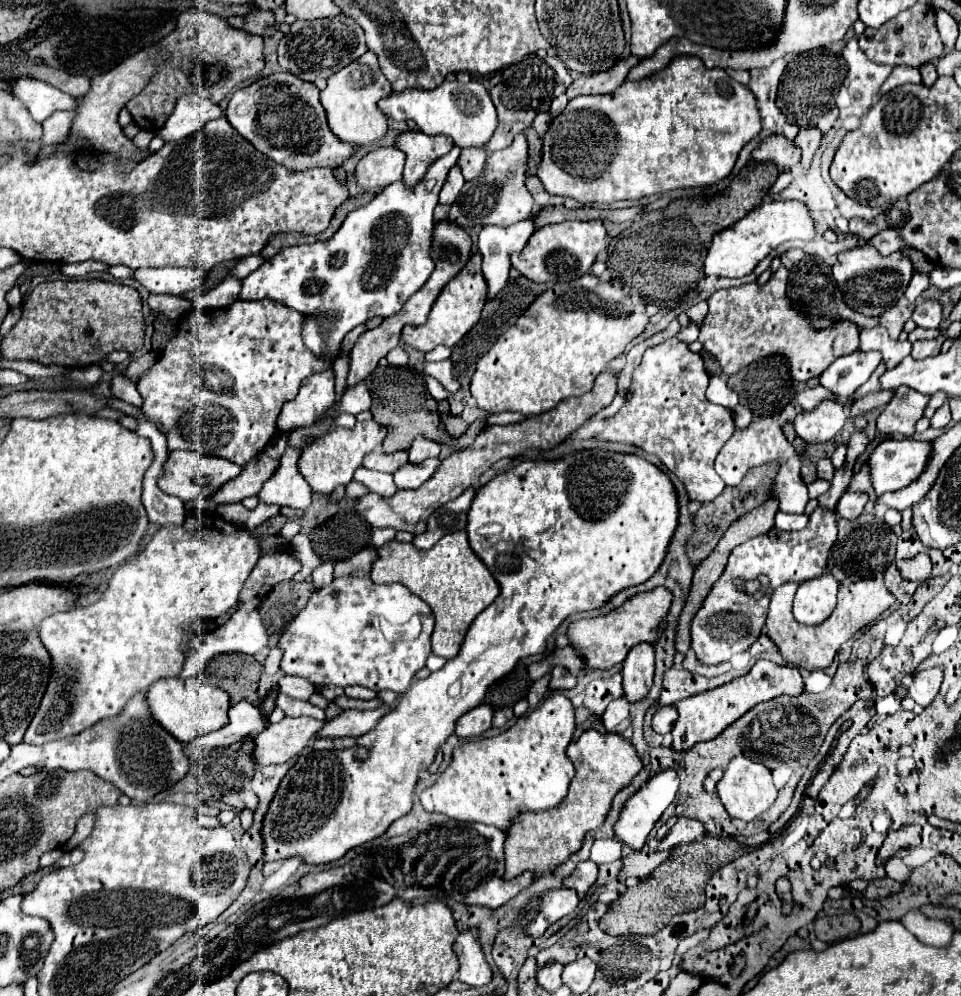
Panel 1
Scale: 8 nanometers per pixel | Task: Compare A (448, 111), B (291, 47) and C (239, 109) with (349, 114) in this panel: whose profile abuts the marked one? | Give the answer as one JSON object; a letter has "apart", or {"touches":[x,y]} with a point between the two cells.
{"A":{"touches":[380,107]},"B":{"touches":[347,65]},"C":{"touches":[330,127]}}

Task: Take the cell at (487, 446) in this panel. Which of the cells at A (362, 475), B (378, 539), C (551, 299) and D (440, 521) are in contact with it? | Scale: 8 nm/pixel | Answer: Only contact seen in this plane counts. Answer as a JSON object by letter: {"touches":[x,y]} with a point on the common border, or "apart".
{"A":{"touches":[383,495]},"B":{"touches":[386,527]},"C":{"touches":[569,397]},"D":{"touches":[442,505]}}

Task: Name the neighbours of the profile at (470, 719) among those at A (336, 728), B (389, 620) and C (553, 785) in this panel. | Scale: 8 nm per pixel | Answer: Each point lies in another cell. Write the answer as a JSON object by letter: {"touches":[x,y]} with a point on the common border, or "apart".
{"A":"apart","B":"apart","C":{"touches":[472,738]}}

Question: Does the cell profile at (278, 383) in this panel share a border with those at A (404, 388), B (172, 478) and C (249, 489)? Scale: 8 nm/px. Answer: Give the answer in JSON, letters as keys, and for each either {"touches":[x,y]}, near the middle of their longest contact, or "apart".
{"A":"apart","B":{"touches":[208,454]},"C":{"touches":[252,459]}}

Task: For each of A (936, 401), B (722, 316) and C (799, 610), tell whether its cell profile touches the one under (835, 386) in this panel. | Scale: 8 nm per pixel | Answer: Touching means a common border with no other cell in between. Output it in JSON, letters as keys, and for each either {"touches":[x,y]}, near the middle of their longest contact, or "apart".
{"A":"apart","B":{"touches":[836,359]},"C":"apart"}

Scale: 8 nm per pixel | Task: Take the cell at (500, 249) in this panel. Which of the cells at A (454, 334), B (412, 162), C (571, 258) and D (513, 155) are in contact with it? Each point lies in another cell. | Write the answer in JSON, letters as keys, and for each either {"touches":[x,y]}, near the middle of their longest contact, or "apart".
{"A":{"touches":[482,273]},"B":"apart","C":{"touches":[522,249]},"D":{"touches":[511,224]}}

